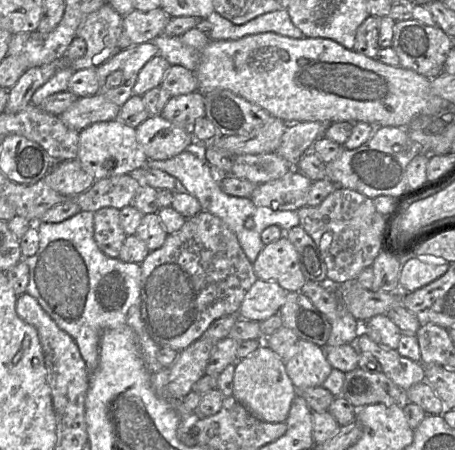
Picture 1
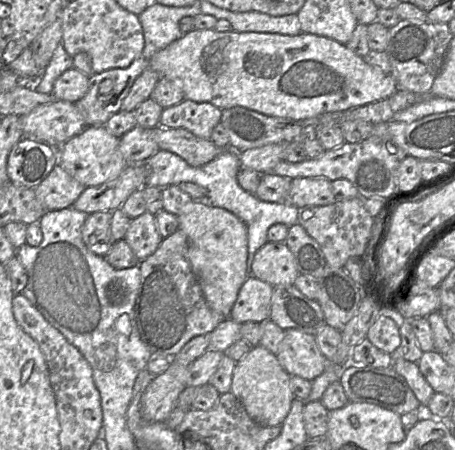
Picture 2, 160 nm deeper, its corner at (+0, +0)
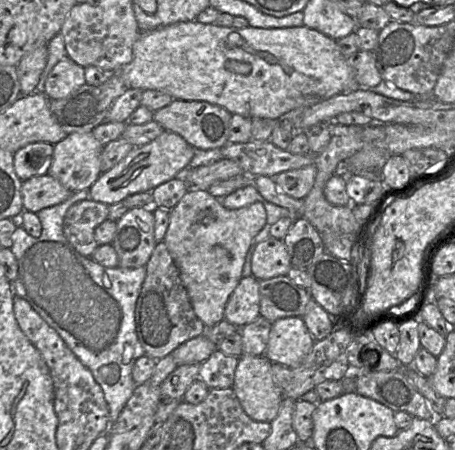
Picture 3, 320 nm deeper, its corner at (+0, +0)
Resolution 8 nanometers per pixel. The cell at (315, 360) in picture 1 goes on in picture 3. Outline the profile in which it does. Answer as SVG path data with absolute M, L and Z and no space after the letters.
M285 317L272 323L265 356L290 369L300 365L315 343L303 318Z

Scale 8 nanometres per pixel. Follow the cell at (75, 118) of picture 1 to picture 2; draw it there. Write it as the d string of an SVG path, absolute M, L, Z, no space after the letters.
M61 100L37 106L30 113L21 116L21 124L24 137L54 148L60 148L87 127L76 104Z

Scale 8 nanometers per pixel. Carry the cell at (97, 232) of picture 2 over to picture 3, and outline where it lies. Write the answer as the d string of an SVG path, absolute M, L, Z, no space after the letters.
M90 198L72 205L66 212L63 232L70 244L81 255L90 257L98 247L95 228L108 218L109 205Z

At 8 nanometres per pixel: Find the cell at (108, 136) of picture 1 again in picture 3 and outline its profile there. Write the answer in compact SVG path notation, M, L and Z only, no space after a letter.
M92 132L68 134L63 140L54 144L52 163L48 174L56 178L71 192L88 190L102 174L100 156L103 146Z

